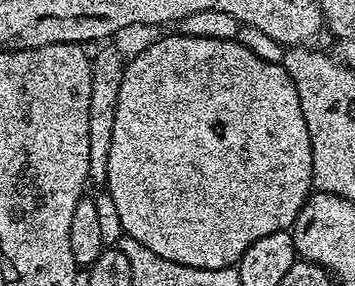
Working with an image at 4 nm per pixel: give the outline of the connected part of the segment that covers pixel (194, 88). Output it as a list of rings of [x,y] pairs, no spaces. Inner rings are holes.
[[[168,35],[150,44],[145,51],[138,52],[133,59],[127,60],[122,90],[118,92],[118,113],[114,113],[114,137],[110,137],[106,184],[106,194],[118,208],[118,221],[122,221],[122,229],[127,238],[146,245],[150,253],[158,253],[158,257],[178,265],[194,269],[236,267],[242,253],[246,253],[254,241],[270,237],[270,233],[289,230],[313,191],[310,129],[306,129],[306,117],[302,117],[298,89],[294,89],[294,81],[288,75],[287,66],[280,64],[279,67],[232,39],[211,39],[208,35]]]

